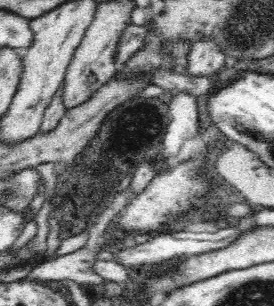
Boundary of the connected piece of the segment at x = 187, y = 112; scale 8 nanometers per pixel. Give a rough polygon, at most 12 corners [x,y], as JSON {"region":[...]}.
{"region":[[175,92],[163,158],[173,160],[183,145],[201,136],[197,95]]}

